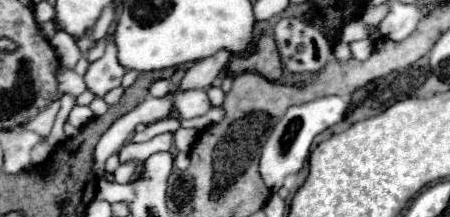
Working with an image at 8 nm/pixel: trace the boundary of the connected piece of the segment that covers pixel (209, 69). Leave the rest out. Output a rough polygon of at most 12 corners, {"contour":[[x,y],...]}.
{"contour":[[219,51],[197,61],[179,81],[179,91],[205,89],[227,67],[231,55]]}

